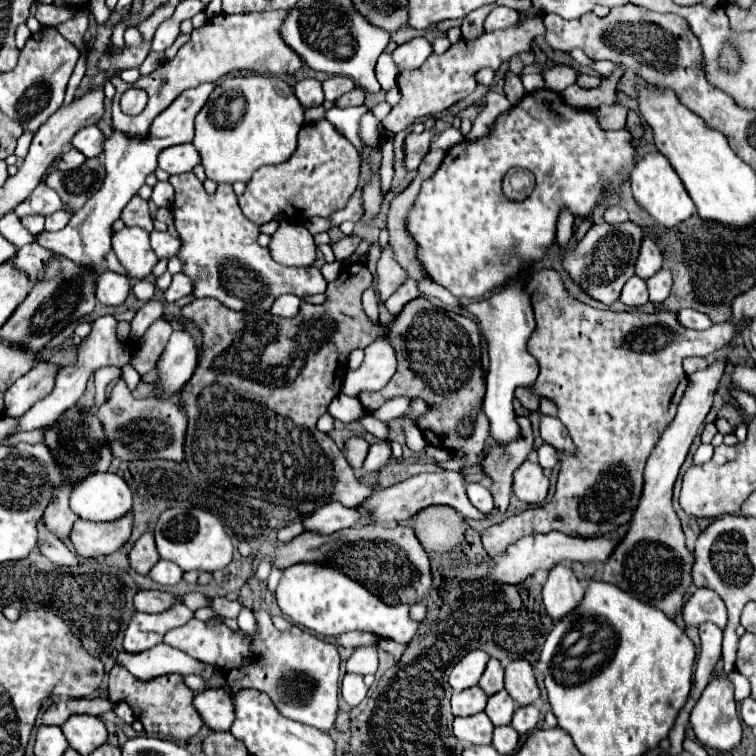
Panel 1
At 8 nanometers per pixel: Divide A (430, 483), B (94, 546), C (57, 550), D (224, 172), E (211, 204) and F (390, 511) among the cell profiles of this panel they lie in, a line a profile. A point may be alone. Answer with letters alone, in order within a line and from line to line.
A F
B
C
D
E

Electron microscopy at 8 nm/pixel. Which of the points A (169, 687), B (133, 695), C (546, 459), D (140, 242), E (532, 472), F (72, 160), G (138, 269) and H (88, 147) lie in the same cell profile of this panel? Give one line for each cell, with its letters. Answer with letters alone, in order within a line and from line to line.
A B
C
D G
E
F
H

